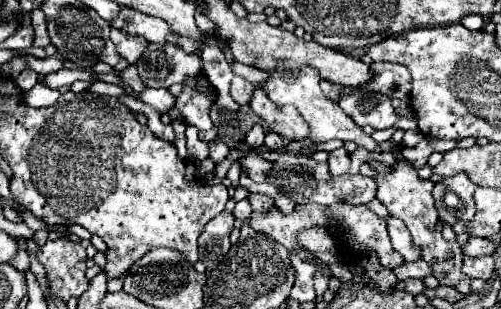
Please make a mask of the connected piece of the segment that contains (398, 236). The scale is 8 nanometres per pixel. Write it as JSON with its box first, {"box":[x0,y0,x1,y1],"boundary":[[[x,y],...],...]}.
{"box":[388,218,422,262],"boundary":[[[390,218],[390,220],[388,220],[388,234],[390,234],[390,240],[392,240],[394,250],[398,250],[398,252],[404,256],[406,262],[414,262],[414,260],[420,258],[422,250],[412,244],[410,232],[408,232],[408,228],[402,224],[402,220]]]}

